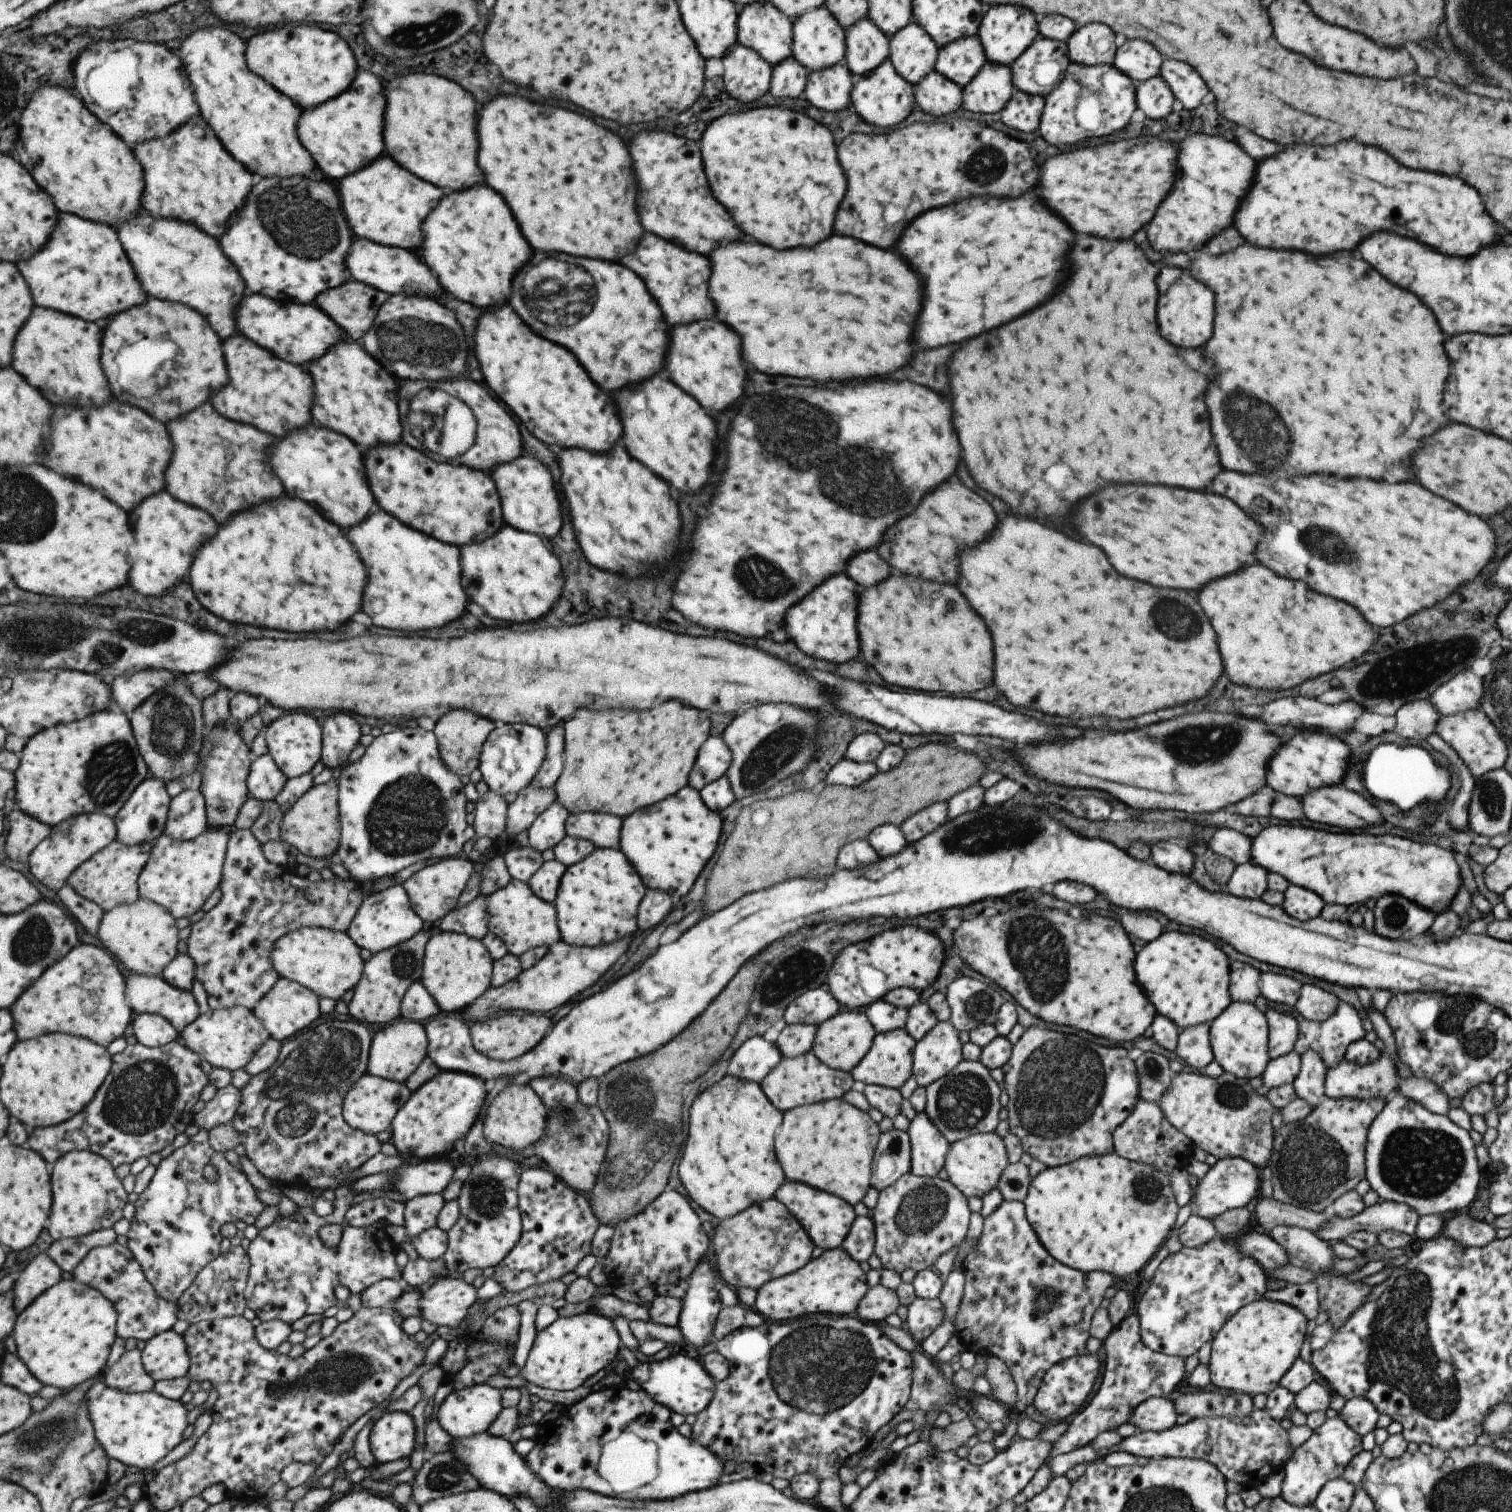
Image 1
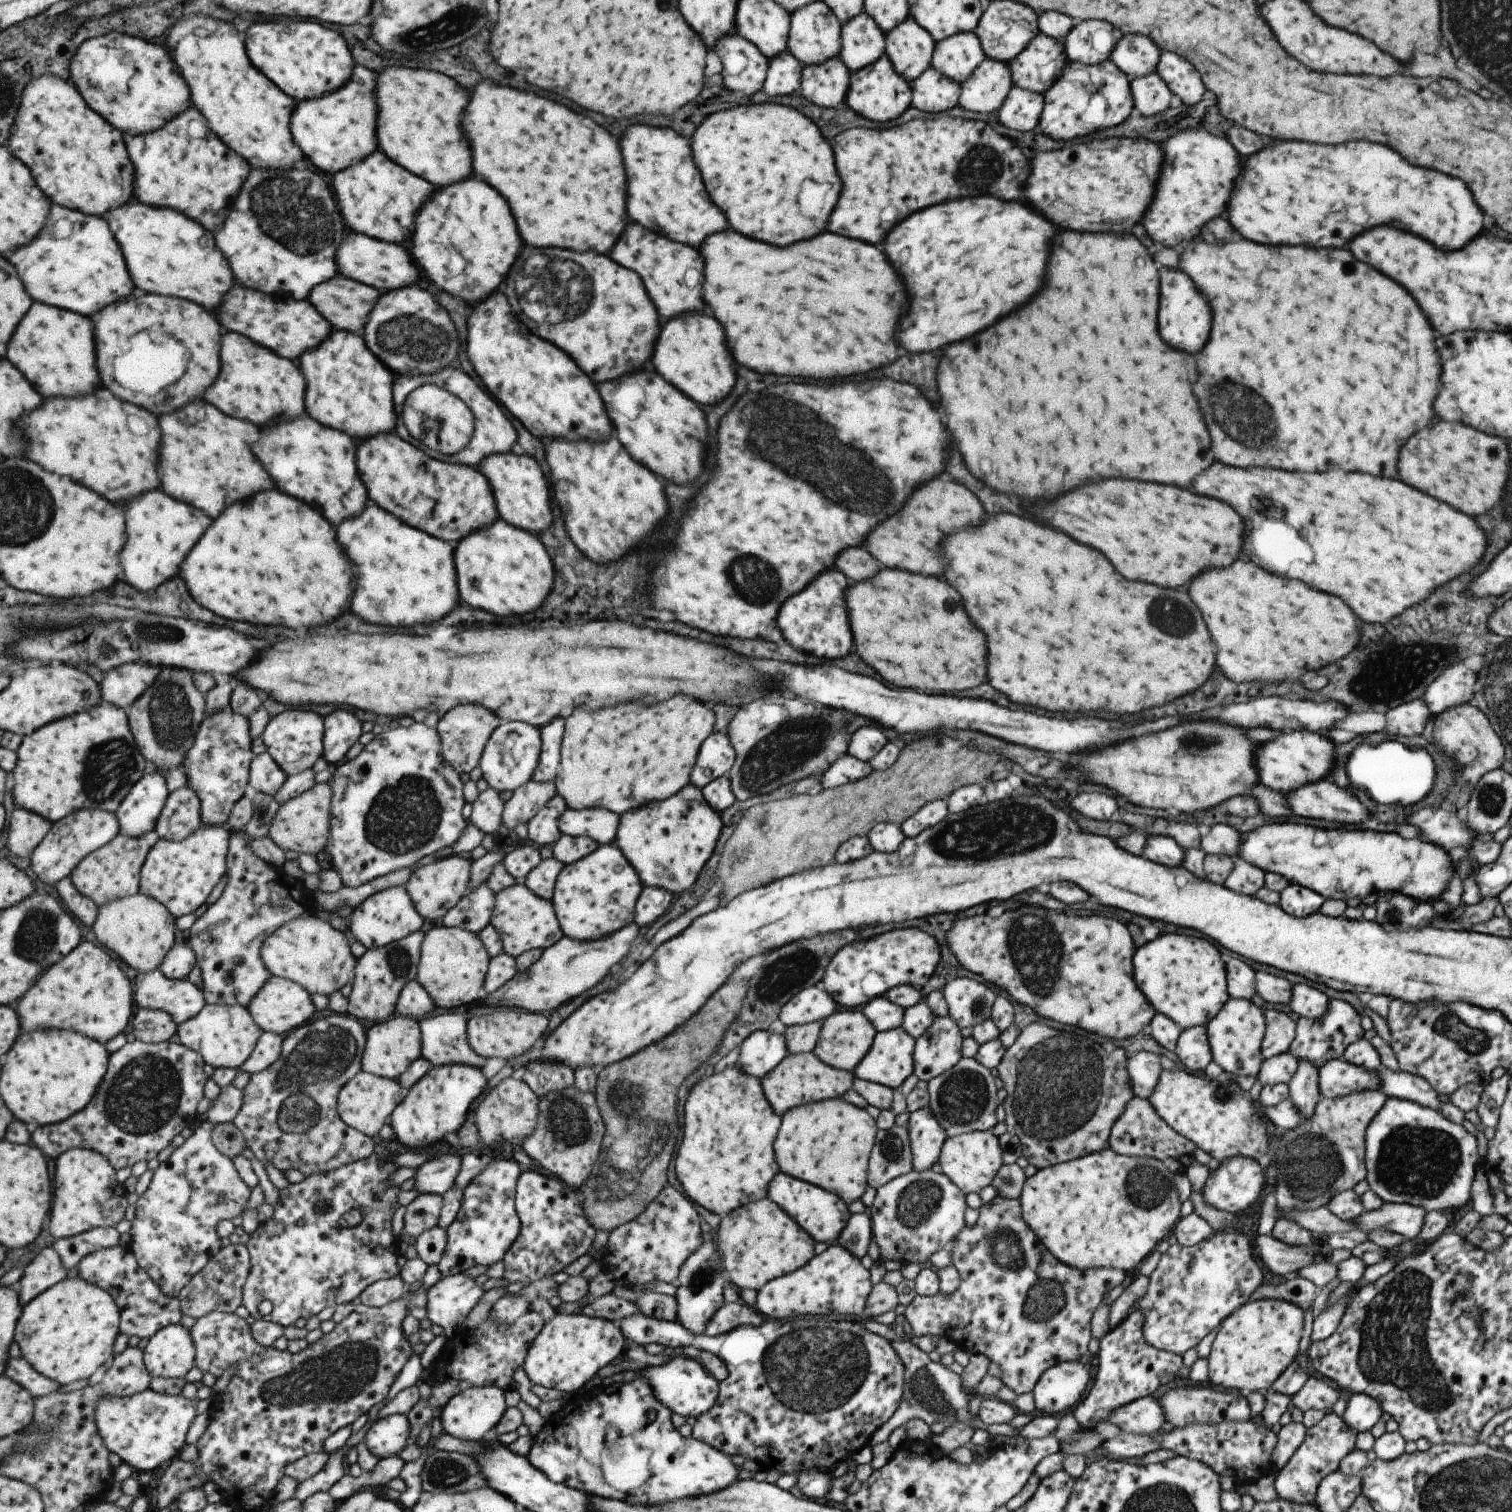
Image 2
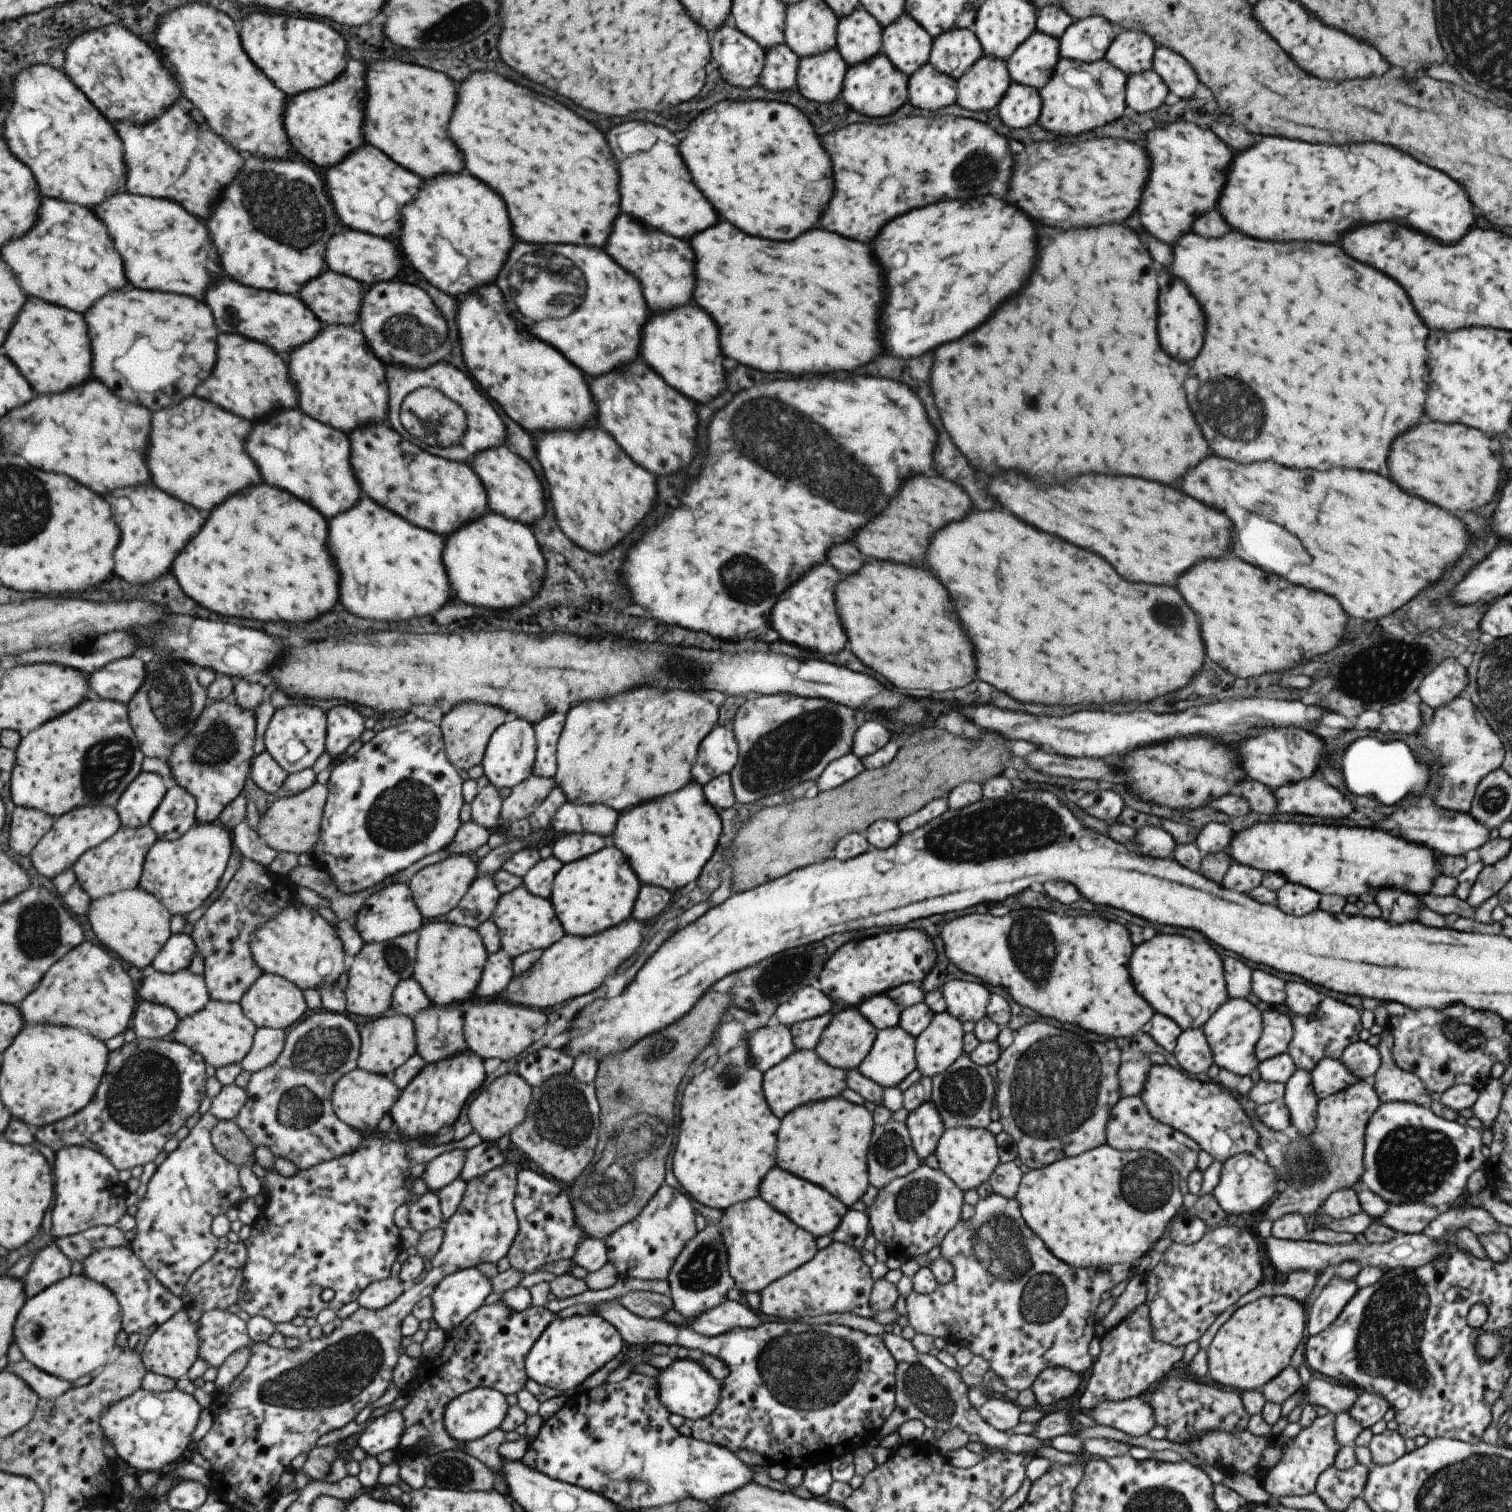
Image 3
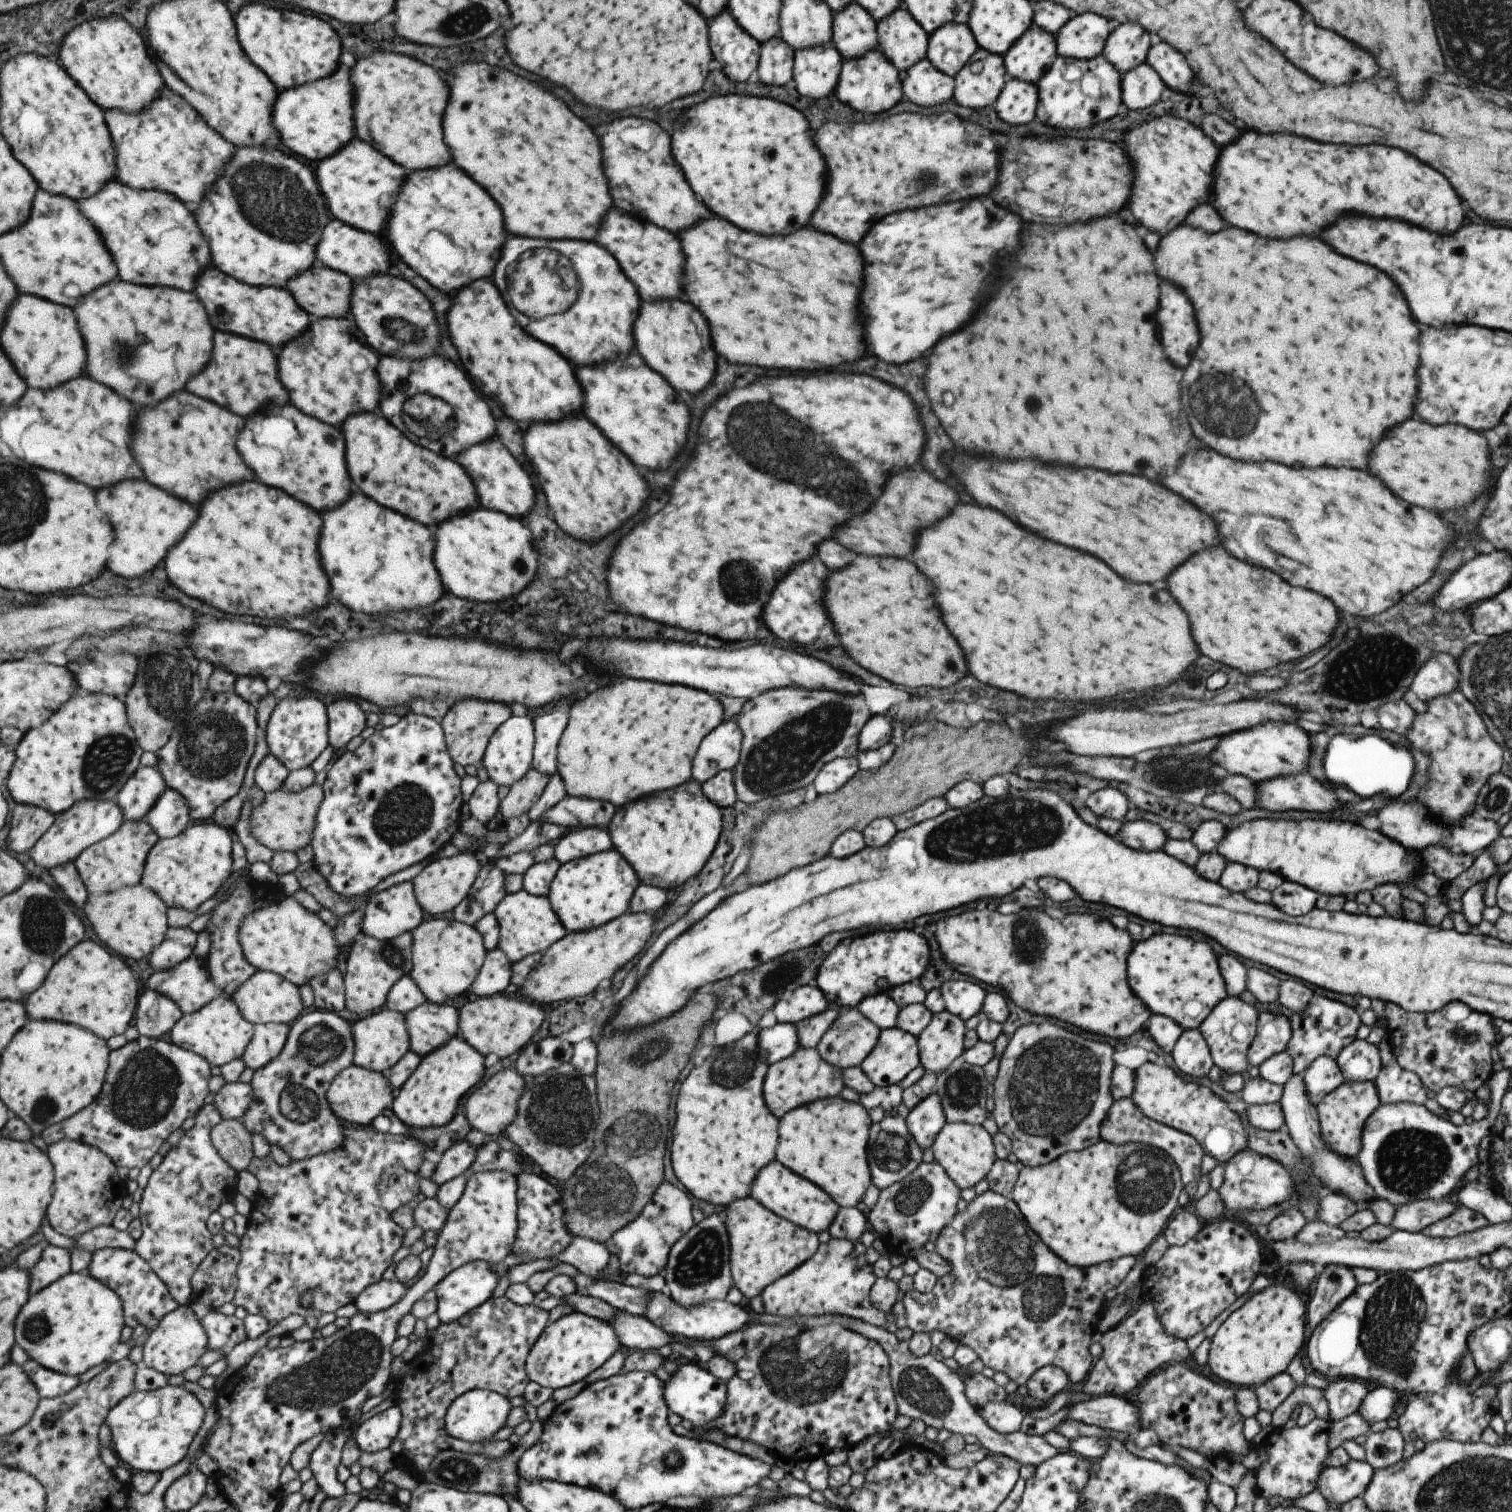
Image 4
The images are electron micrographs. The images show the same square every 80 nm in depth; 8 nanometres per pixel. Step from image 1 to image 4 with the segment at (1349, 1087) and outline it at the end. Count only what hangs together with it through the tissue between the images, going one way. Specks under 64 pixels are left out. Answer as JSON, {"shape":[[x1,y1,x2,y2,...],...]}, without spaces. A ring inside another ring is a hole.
{"shape":[[1326,1055,1315,1058,1305,1068,1301,1078,1303,1078,1303,1090,1313,1105,1317,1105,1329,1092,1344,1082,1335,1060]]}

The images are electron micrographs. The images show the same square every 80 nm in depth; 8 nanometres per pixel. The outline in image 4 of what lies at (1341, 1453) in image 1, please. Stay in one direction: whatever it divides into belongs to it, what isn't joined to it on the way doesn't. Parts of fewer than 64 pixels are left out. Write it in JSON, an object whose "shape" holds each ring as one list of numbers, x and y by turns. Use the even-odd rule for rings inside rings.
{"shape":[[1315,1417,1303,1427,1293,1427,1289,1430,1273,1427,1273,1430,1259,1444,1259,1447,1264,1449,1266,1457,1263,1464,1253,1471,1256,1496,1261,1496,1264,1500,1272,1497,1294,1500,1312,1492,1315,1489,1317,1474,1325,1458,1330,1454,1327,1448,1330,1425,1329,1419,1320,1420]]}

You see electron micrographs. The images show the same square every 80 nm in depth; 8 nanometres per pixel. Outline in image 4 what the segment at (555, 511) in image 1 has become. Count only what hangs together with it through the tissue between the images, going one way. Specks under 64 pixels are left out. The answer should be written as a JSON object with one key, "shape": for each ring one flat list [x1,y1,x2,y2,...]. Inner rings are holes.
{"shape":[[495,438,470,446,463,453,459,453,455,461,471,476,479,498,479,506,513,516,523,516,533,508,535,492,529,476,523,472,523,468,517,464,511,453,495,442]]}

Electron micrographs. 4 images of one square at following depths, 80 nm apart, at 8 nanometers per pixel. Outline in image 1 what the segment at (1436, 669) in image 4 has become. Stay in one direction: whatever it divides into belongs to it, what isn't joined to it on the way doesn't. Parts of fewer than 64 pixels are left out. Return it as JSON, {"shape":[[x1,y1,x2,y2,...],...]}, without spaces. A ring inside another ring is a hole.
{"shape":[[1470,670,1460,672,1445,684,1438,686,1428,698,1437,714,1441,716,1474,711,1479,708,1483,696,1481,678]]}

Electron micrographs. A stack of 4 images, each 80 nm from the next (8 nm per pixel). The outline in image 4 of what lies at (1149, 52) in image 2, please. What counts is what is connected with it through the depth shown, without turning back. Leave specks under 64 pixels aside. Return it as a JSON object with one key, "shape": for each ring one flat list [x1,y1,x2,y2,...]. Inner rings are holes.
{"shape":[[1123,24,1108,34,1100,55,1122,75,1145,63,1149,36,1137,24]]}

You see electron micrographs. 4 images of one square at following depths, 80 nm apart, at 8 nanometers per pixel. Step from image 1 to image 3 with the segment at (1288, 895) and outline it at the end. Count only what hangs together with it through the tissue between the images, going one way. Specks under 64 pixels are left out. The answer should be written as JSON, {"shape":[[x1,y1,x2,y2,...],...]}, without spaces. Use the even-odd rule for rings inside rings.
{"shape":[[1286,881,1277,892,1277,908,1285,914,1301,916,1317,908,1319,894,1310,888]]}

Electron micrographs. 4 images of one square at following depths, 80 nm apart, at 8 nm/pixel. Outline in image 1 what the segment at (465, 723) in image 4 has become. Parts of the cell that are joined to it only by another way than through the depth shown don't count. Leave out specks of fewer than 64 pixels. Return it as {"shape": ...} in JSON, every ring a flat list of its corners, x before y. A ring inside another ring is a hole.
{"shape":[[453,710,436,722,433,731,440,742,441,758,453,774,467,776,478,767,479,750,493,729,489,720,465,710]]}

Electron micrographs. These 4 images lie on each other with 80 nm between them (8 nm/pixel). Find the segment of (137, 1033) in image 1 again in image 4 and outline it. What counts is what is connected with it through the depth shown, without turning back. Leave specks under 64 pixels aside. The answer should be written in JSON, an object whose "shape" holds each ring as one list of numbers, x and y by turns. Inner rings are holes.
{"shape":[[146,988,145,994,139,1000,134,1023,140,1035,157,1039,163,1034,171,1033,183,1016,183,1010,177,1006,175,1000,159,994,159,990,155,992,153,988]]}

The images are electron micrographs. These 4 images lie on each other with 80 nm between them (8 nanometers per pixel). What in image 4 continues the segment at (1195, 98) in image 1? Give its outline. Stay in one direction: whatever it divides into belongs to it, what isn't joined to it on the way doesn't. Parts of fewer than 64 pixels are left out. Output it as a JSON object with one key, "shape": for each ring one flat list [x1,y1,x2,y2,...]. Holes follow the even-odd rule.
{"shape":[[1151,42,1145,59,1147,63,1171,89,1174,95,1187,94,1195,76,1185,57,1172,46,1163,42]]}

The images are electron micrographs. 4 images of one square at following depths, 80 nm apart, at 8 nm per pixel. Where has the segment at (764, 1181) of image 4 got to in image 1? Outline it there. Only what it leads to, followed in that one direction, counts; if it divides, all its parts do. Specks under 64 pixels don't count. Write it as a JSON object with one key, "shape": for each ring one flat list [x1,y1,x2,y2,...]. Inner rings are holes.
{"shape":[[784,1179,781,1186,776,1190,774,1198,781,1202,797,1219,814,1246,818,1246,824,1251,841,1248,843,1239,856,1217,853,1213,853,1207,848,1202,842,1201,838,1196,787,1179]]}

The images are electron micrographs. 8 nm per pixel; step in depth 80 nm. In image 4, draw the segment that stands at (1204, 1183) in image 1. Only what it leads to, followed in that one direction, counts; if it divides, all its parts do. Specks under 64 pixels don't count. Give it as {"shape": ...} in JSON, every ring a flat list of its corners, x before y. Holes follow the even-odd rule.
{"shape":[[1243,1150,1237,1152,1228,1162,1223,1164,1223,1182,1217,1188,1217,1194,1223,1204,1226,1213,1231,1210,1267,1210,1273,1206,1287,1203,1296,1195,1296,1183,1291,1174,1271,1158,1262,1156,1254,1151]]}

